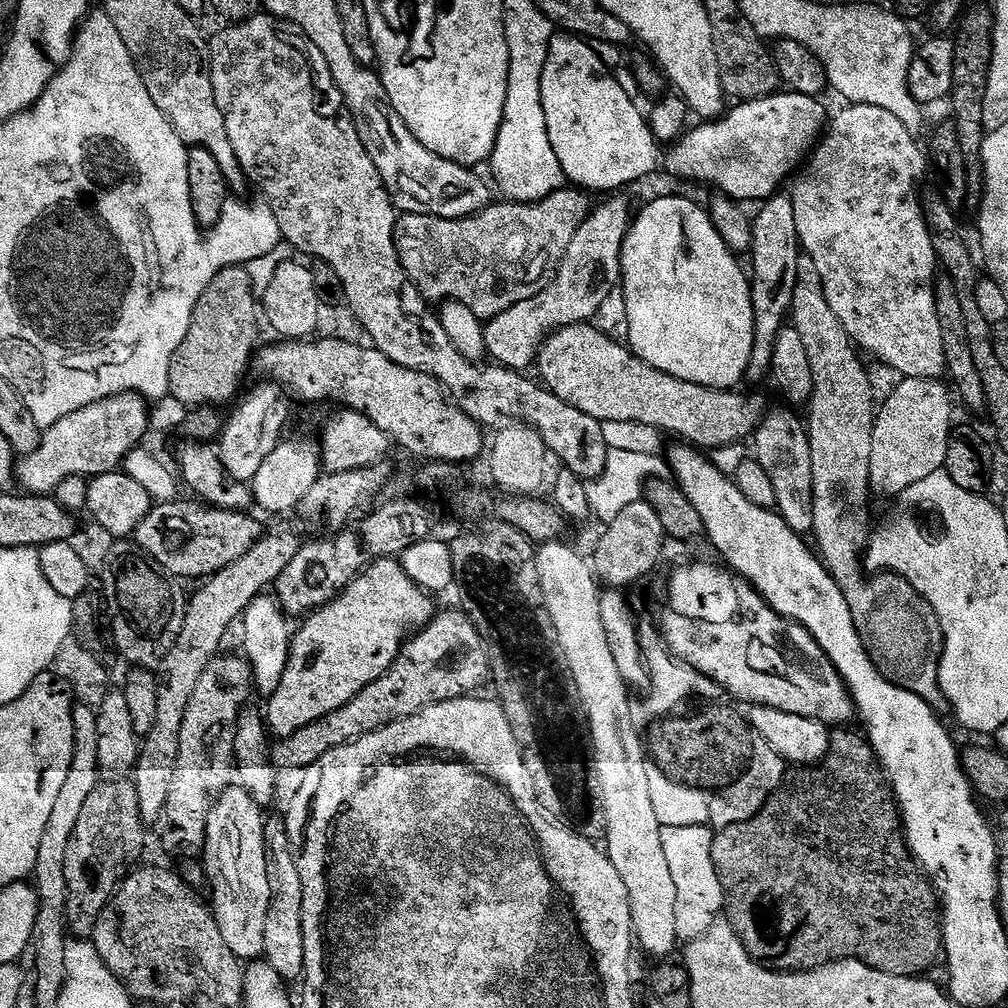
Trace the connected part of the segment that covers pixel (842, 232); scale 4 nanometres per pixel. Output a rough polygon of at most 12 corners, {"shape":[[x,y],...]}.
{"shape":[[831,117],[790,189],[801,249],[865,353],[940,380],[921,141]]}

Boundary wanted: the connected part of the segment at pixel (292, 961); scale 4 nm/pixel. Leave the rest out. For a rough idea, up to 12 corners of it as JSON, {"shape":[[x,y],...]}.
{"shape":[[283,819],[264,826],[263,959],[286,982],[304,974],[302,878]]}

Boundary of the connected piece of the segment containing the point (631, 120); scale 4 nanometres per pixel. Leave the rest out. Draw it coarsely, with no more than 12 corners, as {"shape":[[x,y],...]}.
{"shape":[[553,35],[542,110],[565,181],[612,194],[660,164],[587,39]]}

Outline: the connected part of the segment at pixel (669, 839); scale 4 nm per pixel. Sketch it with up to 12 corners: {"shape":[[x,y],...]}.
{"shape":[[708,826],[661,828],[676,934],[691,942],[721,915]]}

